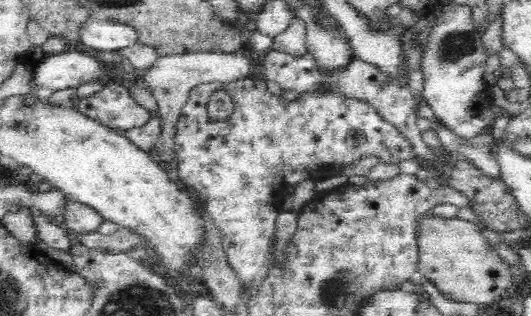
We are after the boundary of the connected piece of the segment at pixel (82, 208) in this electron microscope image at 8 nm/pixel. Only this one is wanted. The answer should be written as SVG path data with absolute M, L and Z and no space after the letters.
M65 196L63 201L63 212L61 215L68 229L78 234L96 232L100 222L103 220L95 209L68 196Z

